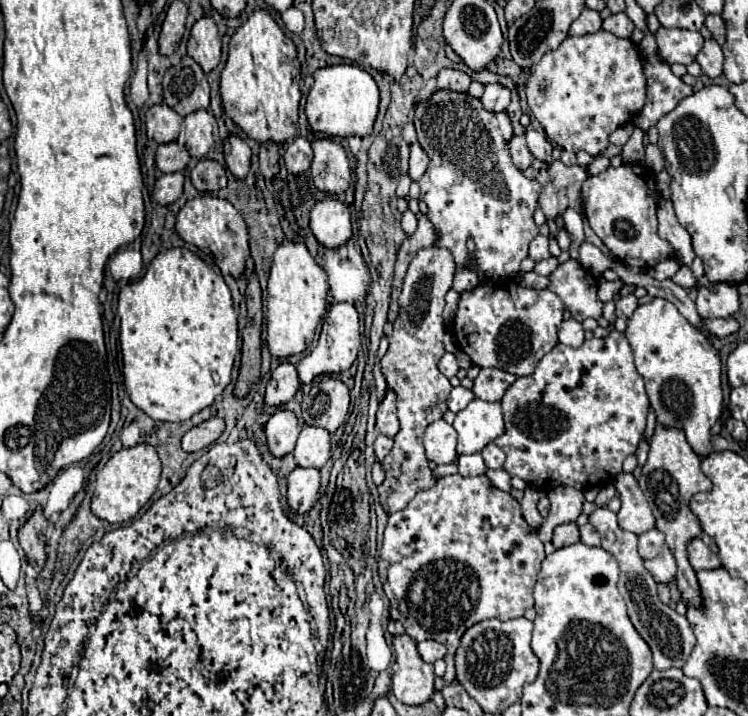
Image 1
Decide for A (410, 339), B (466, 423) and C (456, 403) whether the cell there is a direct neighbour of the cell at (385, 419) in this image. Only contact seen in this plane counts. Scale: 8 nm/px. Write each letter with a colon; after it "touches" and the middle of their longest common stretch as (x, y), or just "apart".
A: touches (396, 410)
B: apart
C: apart

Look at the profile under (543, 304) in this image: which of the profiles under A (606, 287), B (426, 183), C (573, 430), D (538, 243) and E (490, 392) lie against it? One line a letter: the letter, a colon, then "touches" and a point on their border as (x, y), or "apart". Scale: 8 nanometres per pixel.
A: apart
B: touches (501, 278)
C: touches (538, 361)
D: apart
E: touches (500, 369)

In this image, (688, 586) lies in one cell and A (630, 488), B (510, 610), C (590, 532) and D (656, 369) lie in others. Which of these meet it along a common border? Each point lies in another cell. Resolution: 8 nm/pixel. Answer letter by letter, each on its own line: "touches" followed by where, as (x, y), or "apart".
A: touches (647, 502)
B: apart
C: apart
D: touches (685, 438)

